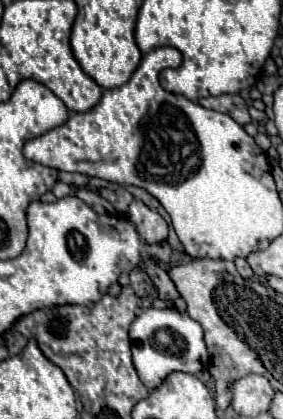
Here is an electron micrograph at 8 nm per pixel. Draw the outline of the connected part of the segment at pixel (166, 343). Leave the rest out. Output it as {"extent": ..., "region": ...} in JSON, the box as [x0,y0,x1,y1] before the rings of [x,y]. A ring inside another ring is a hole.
{"extent":[129,308,209,390],"region":[[[175,308],[145,310],[133,320],[129,328],[129,338],[135,370],[149,390],[155,390],[171,372],[197,374],[203,370],[203,366],[209,366],[209,354],[203,342],[201,326],[187,314],[177,312]]]}

